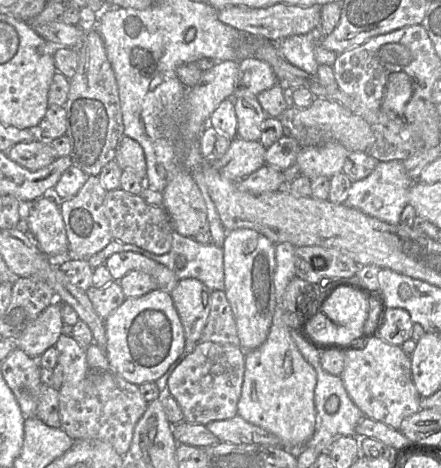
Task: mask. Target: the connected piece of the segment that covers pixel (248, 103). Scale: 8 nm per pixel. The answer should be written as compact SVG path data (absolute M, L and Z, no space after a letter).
M242 96L234 99L237 118L237 137L246 141L259 141L261 125L266 118L256 96Z

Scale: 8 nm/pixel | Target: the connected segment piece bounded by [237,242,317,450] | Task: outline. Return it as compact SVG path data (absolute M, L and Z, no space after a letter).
M289 242L275 245L276 268L274 291L276 306L272 324L265 342L258 348L245 352L245 370L241 395L237 403L238 415L247 422L276 435L284 448L302 449L316 430L314 390L316 373L303 358L282 317L283 296L289 282L295 277L295 246Z

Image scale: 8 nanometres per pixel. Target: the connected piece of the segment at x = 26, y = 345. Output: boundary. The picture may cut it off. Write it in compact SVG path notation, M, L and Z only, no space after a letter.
M55 300L17 338L18 348L38 359L51 346L55 346L64 325L62 303Z

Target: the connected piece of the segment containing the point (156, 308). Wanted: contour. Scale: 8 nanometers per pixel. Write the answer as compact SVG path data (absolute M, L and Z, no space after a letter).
M158 288L143 296L126 298L105 319L105 328L110 369L138 386L162 377L186 348L184 328L172 296Z

